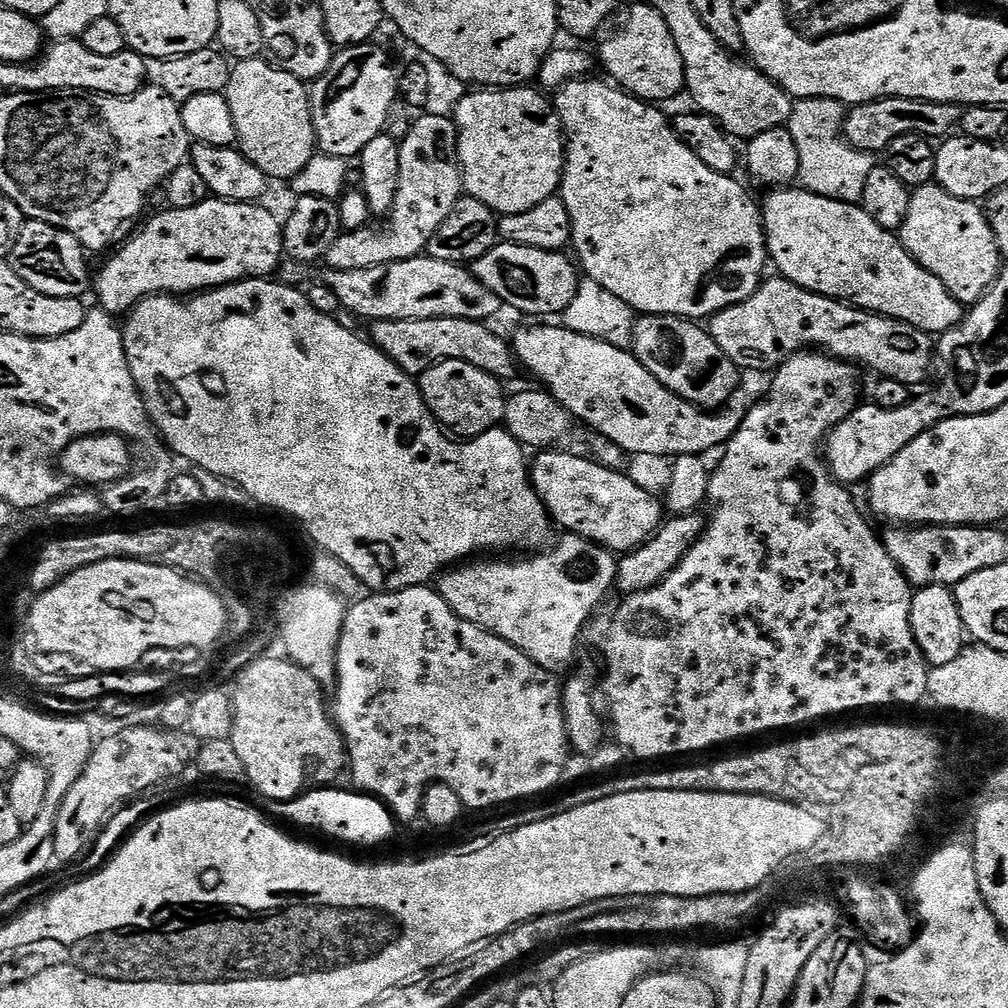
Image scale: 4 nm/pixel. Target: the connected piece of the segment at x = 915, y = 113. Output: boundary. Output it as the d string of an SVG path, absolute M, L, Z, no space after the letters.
M910 98L875 100L869 104L857 104L845 115L844 137L860 152L887 153L890 142L903 136L947 138L960 127L962 108L959 104L939 104Z

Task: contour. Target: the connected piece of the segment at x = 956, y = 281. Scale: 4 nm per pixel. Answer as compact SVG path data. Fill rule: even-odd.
M935 182L924 184L912 192L910 210L898 235L904 249L927 272L934 274L934 278L938 278L942 286L946 286L946 290L950 290L950 294L954 294L954 298L958 298L965 306L977 304L988 293L988 289L1000 274L1002 267L1000 247L996 245L996 235L990 226L985 209L975 200L954 198L954 194L950 194Z

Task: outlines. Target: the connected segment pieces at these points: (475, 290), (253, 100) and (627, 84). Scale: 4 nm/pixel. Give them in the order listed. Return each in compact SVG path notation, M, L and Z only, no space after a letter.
M421 254L410 258L409 260L399 260L398 262L390 262L389 264L379 264L373 268L367 268L366 270L334 270L330 267L323 269L324 273L318 276L319 283L330 286L330 290L334 290L335 296L338 298L341 308L345 308L355 315L357 318L363 318L365 316L368 322L373 320L421 320L422 318L470 318L471 320L483 320L485 322L491 321L491 316L496 316L502 311L502 305L498 294L494 294L490 290L486 290L486 286L482 286L478 282L476 275L472 273L465 265L451 264L445 260L436 260L432 256L427 254Z
M267 59L242 60L232 69L226 95L230 114L234 114L239 150L243 156L250 158L250 162L254 162L254 166L258 166L258 170L262 170L269 181L291 182L299 172L306 170L310 158L317 155L318 145L312 121L312 101L305 81L294 78L294 74L286 74Z
M646 2L629 6L624 21L613 30L612 36L605 38L604 45L600 48L600 60L604 63L605 70L609 72L607 75L625 92L636 97L637 100L645 102L672 100L679 92L685 91L682 54L678 54L674 34L670 34L670 26L666 26L666 18L662 18L662 14L658 14L658 10L654 10Z

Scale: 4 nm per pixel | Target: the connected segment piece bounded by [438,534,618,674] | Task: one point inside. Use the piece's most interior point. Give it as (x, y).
(540, 605)

